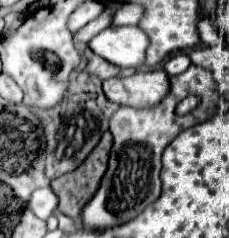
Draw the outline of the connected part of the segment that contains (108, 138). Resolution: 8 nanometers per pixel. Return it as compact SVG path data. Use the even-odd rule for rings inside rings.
M105 132L97 148L89 154L89 158L77 170L65 176L59 176L51 182L53 192L59 196L59 210L65 216L73 220L81 218L81 210L85 202L93 198L93 192L97 192L97 186L105 176L111 146L113 146L113 136Z

